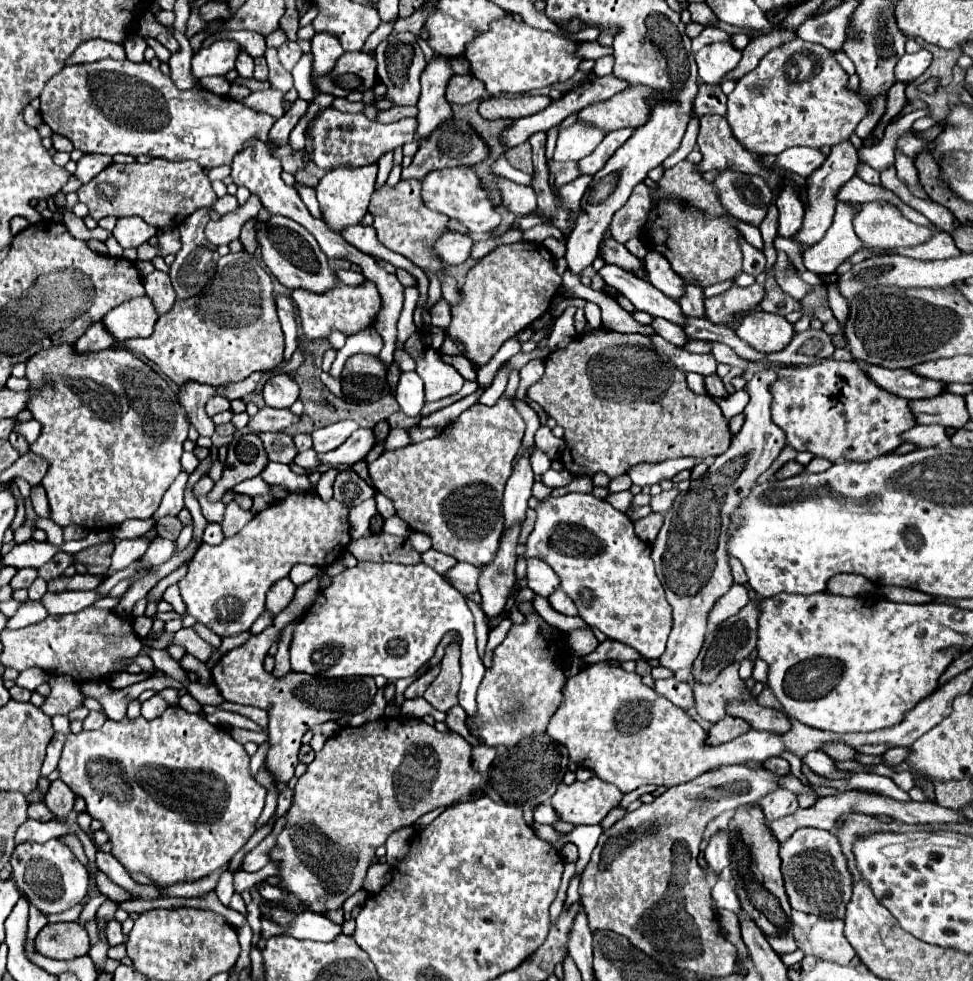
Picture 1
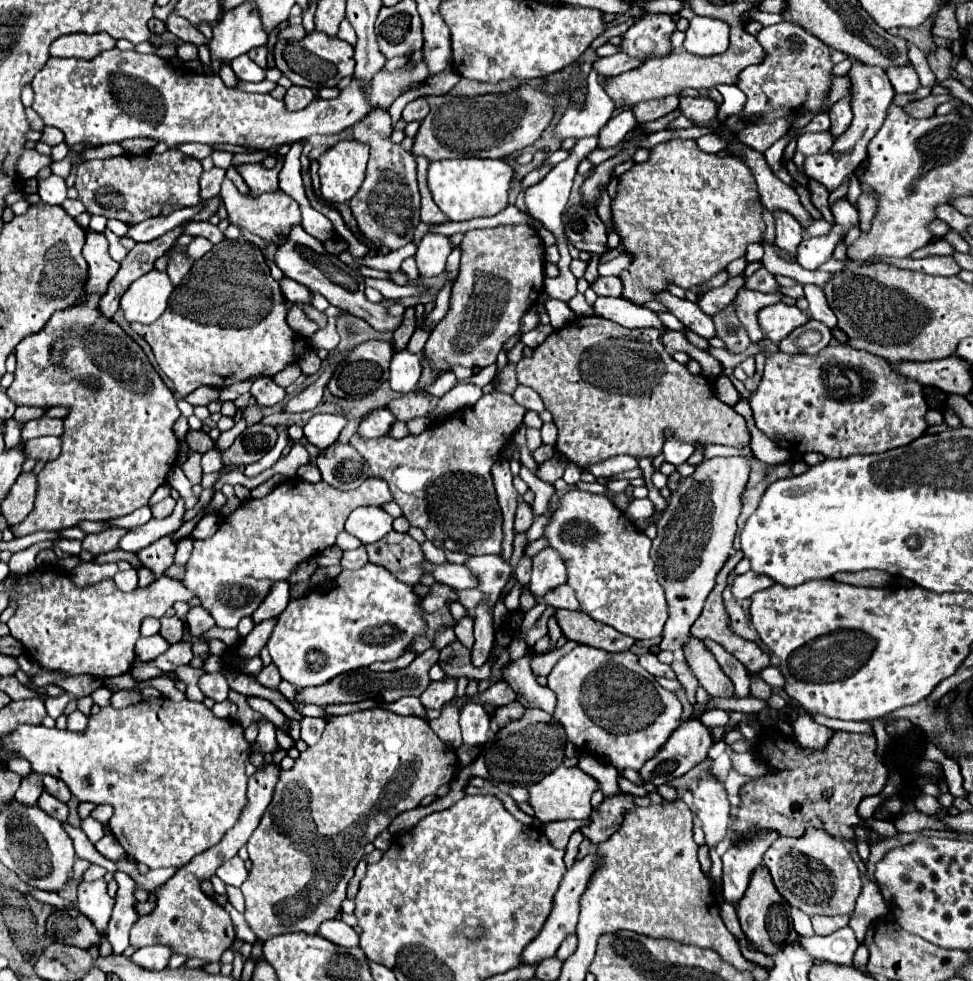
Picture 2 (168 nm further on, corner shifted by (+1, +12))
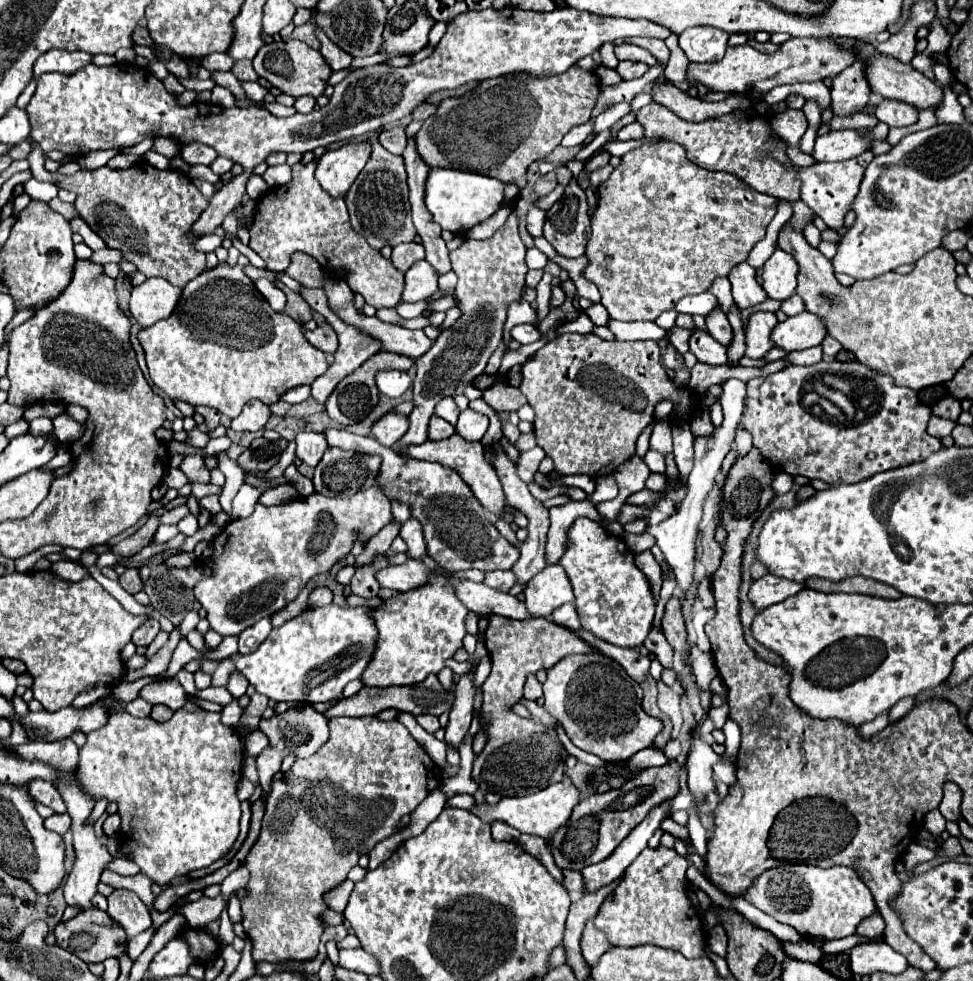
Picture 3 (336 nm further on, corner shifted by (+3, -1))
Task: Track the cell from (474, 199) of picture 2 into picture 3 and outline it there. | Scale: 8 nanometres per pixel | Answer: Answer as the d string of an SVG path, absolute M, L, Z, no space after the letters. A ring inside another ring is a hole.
M430 168L428 178L424 182L424 204L426 210L432 214L432 220L440 224L442 230L450 230L454 234L464 234L476 224L490 218L504 200L504 184L496 178L464 172L464 170L450 170L450 168Z

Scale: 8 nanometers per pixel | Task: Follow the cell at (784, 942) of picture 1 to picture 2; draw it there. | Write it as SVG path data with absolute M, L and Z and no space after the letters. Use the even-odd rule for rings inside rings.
M724 902L720 907L720 915L726 925L727 929L735 937L743 937L743 932L741 930L740 922L737 918L736 911L732 905L727 902Z

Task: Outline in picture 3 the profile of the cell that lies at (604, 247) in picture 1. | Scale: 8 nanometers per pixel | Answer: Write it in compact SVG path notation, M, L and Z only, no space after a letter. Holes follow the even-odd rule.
M570 182L562 198L556 200L546 214L544 238L556 248L556 252L566 258L584 256L590 234L590 216L584 190L576 182Z

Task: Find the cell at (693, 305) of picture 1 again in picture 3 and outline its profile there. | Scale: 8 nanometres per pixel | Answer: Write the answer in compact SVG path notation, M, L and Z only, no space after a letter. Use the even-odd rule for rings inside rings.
M716 308L710 316L706 316L706 326L708 326L708 334L712 334L712 338L716 342L720 342L722 346L730 346L732 326L730 326L728 318L720 312L720 308Z

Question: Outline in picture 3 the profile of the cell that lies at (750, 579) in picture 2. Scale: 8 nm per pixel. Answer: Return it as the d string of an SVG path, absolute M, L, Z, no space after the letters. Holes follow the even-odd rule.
M766 574L752 584L748 596L752 604L758 610L762 610L762 608L768 608L772 604L786 600L788 596L798 594L802 588L804 586L800 586L800 582L788 582L786 578L774 578L774 574Z

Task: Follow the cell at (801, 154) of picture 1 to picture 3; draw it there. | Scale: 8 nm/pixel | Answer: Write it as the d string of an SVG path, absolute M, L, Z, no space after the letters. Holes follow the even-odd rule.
M838 130L838 132L828 132L824 136L816 138L816 146L814 146L814 158L818 162L822 160L850 160L860 156L862 152L866 152L870 148L870 138L862 132L856 130Z

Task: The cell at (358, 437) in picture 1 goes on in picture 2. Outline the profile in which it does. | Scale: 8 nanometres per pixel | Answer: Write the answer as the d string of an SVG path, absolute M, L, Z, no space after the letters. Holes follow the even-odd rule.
M376 409L360 421L360 425L356 427L356 435L366 437L366 439L376 439L382 435L388 435L390 425L394 421L396 421L396 417L388 409Z

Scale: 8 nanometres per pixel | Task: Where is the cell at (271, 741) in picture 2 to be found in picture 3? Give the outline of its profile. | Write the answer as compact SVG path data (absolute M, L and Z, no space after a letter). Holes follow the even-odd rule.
M302 706L298 710L288 710L284 714L274 714L272 718L262 718L258 724L258 730L262 730L268 738L268 748L264 748L264 752L256 758L260 786L262 786L260 798L264 798L264 800L270 796L272 776L276 772L280 772L280 764L288 754L292 754L296 758L308 758L316 752L316 748L320 748L328 740L328 720L324 718L324 714L316 712L312 706Z

